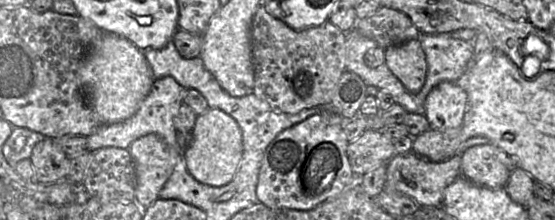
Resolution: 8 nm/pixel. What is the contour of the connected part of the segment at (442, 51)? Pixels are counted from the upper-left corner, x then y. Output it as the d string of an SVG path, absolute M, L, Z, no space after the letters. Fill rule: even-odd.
M450 33L419 35L426 55L428 72L425 84L417 94L410 93L411 99L424 109L430 91L443 81L457 82L466 72L474 54L474 39L456 39Z

